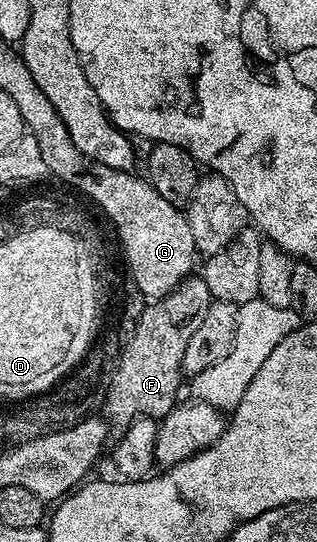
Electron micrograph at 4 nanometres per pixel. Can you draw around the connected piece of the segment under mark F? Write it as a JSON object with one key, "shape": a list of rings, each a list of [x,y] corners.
{"shape":[[[191,275],[185,277],[167,297],[160,297],[156,303],[148,306],[149,313],[140,315],[142,325],[137,325],[138,336],[131,341],[130,348],[121,346],[116,364],[108,377],[108,388],[104,393],[104,409],[106,405],[104,417],[113,428],[115,425],[118,431],[126,430],[138,417],[155,419],[167,417],[175,405],[179,404],[178,388],[181,387],[182,380],[184,380],[182,371],[184,347],[188,347],[188,339],[192,339],[192,334],[200,328],[200,323],[208,311],[211,300],[208,283],[204,283],[201,275]]]}

